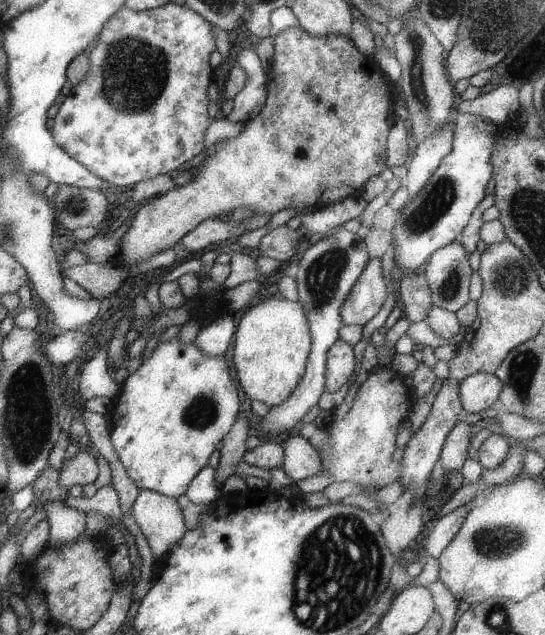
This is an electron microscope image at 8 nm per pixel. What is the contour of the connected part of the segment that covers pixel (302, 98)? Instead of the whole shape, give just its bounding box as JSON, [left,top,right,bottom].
[120,25,391,262]

